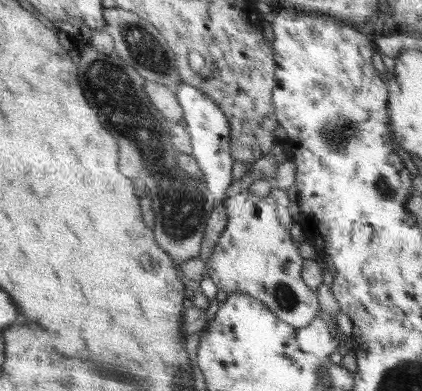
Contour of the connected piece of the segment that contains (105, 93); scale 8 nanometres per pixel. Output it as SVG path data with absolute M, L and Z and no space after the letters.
M88 46L78 48L81 53L81 65L78 67L78 77L82 86L84 98L91 104L100 118L103 127L115 137L119 148L119 171L133 181L142 180L146 193L151 194L155 223L153 233L156 244L168 253L176 264L198 257L204 238L208 217L214 208L212 193L202 179L194 179L186 171L177 166L177 151L171 143L172 121L159 114L159 110L144 94L144 80L130 68L116 53L109 55L94 50Z

